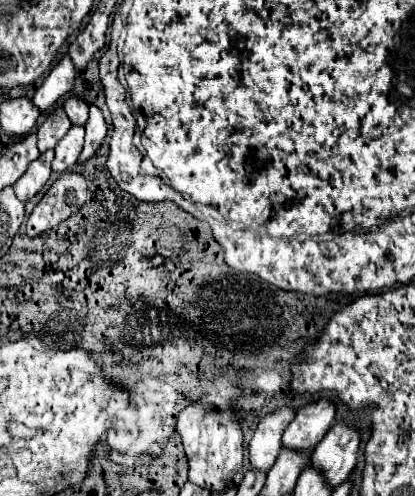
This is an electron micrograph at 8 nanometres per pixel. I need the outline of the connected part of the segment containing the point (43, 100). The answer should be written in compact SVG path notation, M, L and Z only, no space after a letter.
M66 55L44 79L44 83L36 89L32 103L38 107L40 113L50 111L52 107L56 107L56 103L74 89L74 65L70 61L70 57Z

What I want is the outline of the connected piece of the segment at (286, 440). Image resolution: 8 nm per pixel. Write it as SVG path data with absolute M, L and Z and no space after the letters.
M320 399L318 403L306 405L302 411L298 411L288 429L284 431L282 445L308 457L308 463L302 467L302 471L310 467L312 451L324 439L326 431L332 427L334 413L336 413L334 405L326 399Z

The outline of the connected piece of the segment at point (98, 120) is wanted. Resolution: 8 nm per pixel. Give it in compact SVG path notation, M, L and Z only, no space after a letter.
M90 107L90 117L88 117L88 123L86 123L84 129L86 129L86 137L84 137L86 141L84 141L84 149L80 153L80 159L78 159L80 165L84 161L88 161L90 157L94 157L94 153L98 151L100 143L106 137L106 131L108 131L106 123L104 123L104 117L102 117L98 107Z

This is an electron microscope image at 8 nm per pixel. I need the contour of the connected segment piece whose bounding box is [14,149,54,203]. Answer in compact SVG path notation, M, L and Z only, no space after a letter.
M48 149L46 153L40 155L40 159L32 161L30 167L28 167L28 171L16 181L14 193L16 193L16 197L18 197L22 203L28 203L28 201L30 201L34 195L38 195L38 193L44 189L44 185L48 183L50 173L52 173L52 171L50 171L50 161L52 161L52 157L54 157L54 151Z

